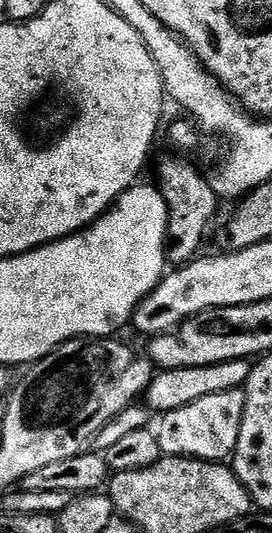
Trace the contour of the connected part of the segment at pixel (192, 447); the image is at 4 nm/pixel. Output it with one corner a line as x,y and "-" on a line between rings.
243,389
234,391
218,391
218,395
206,395
189,403
187,407
178,407
178,411
170,411
159,418
160,426
155,426
154,432
160,452
165,457
192,457
195,461
215,461
224,463
232,456
238,447
238,431
242,431
242,415
246,411
246,395

